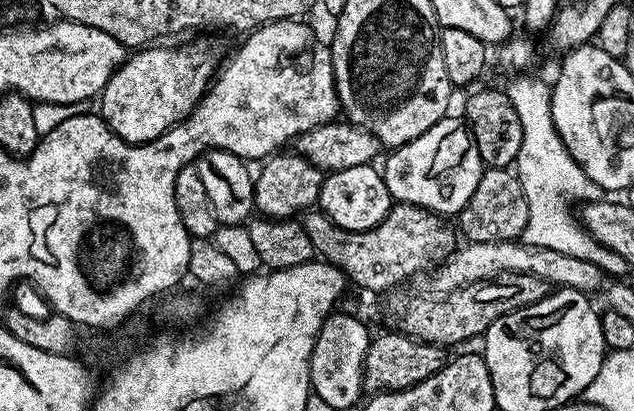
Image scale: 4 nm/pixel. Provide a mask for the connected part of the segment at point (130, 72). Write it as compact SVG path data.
M200 36L197 42L189 46L180 46L175 50L172 44L152 44L147 48L137 49L125 57L123 64L110 76L103 94L98 98L98 113L104 122L122 140L133 144L152 142L172 127L183 122L200 103L209 85L210 79L217 73L216 54L207 42L207 37Z

